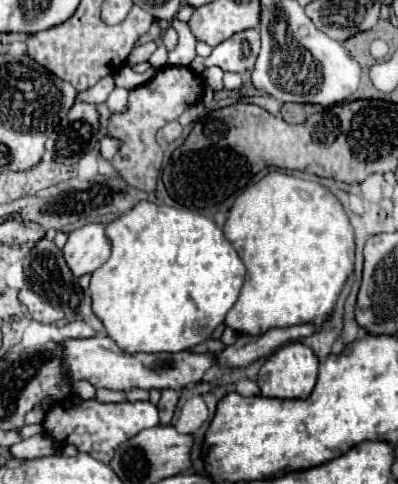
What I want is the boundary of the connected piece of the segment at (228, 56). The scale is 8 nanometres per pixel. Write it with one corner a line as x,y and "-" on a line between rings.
250,28
244,32
234,34
232,38
224,40
222,44
218,44
212,54
210,60
194,60
192,62
192,70
194,72
202,72
208,66
220,66
222,70
230,70
230,72
246,72
252,70
256,58
260,52
260,36
258,30

